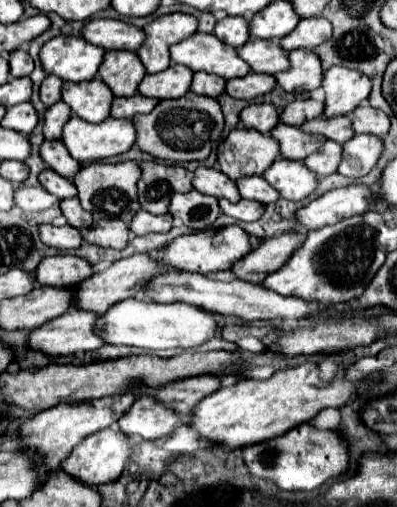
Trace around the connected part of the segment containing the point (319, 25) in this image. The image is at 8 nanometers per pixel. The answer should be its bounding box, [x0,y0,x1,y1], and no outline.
[281,17,331,51]

